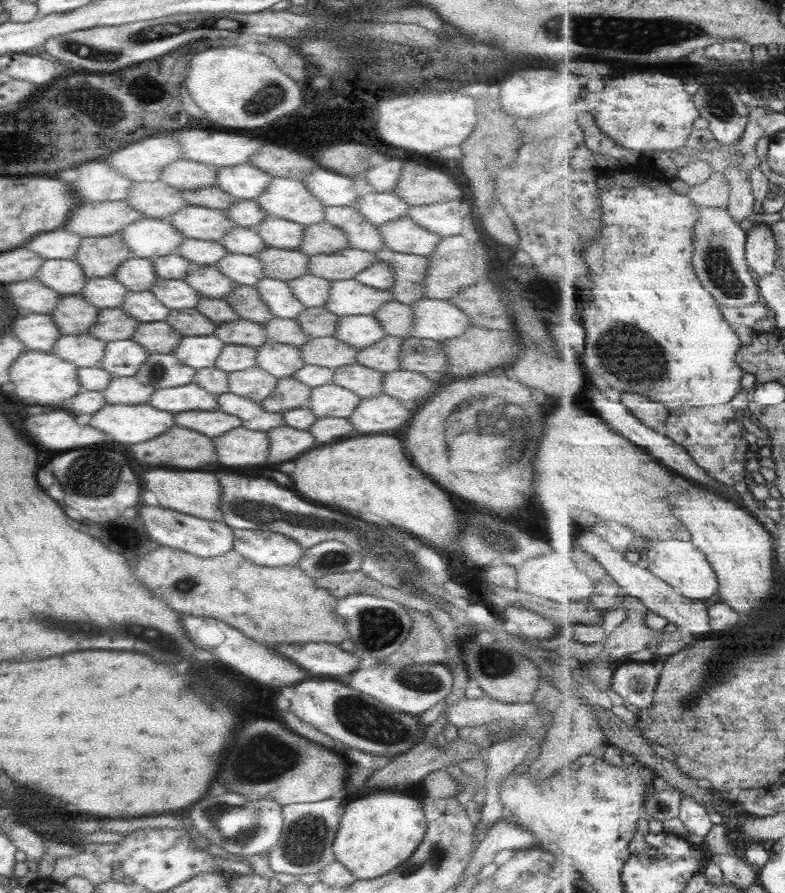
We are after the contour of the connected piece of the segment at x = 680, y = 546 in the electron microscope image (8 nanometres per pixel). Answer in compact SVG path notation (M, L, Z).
M661 540L654 543L643 556L648 561L648 568L653 574L668 582L683 596L696 601L705 601L720 590L717 573L711 566L707 555L695 546L693 541Z

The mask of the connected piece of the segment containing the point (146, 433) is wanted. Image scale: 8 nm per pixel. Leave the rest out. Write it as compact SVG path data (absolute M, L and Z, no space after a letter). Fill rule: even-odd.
M105 403L91 415L88 425L119 444L137 444L159 436L173 426L172 413L151 408L151 405Z

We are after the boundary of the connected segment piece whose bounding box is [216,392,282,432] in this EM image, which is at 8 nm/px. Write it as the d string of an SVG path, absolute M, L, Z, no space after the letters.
M229 392L216 395L216 410L236 416L240 426L255 432L267 432L267 429L282 424L280 413L265 412L259 403L235 396Z

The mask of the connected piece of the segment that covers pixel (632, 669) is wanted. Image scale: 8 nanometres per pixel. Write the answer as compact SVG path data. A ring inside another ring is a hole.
M664 659L632 661L621 665L615 672L611 688L625 702L638 709L655 704L656 688L664 669Z

